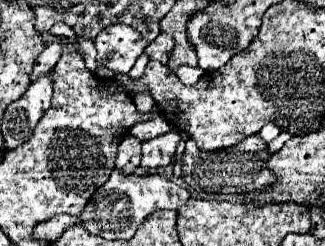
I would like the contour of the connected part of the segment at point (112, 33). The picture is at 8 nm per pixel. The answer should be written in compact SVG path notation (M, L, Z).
M125 24L105 28L93 42L97 46L97 64L107 66L115 74L127 74L149 44L137 30Z

